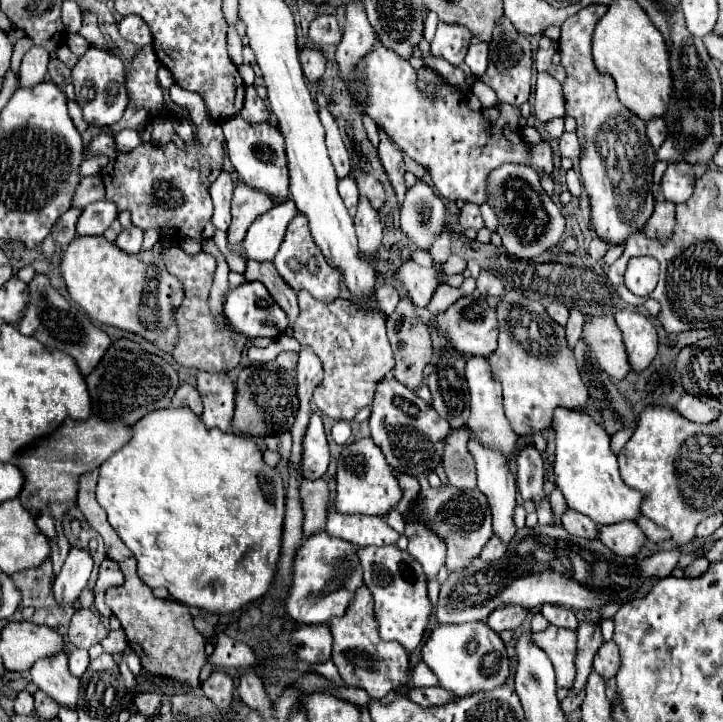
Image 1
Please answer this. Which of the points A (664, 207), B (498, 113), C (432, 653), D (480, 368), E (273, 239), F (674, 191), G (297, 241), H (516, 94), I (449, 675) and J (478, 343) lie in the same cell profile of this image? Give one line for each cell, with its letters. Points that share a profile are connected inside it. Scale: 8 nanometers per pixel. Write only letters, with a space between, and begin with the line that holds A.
A
B
C I
D
E
F
G
H
J

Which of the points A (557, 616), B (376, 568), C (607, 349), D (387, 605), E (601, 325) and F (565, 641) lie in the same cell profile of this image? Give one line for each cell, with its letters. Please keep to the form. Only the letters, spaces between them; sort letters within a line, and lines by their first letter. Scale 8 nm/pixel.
A
B D
C E
F

